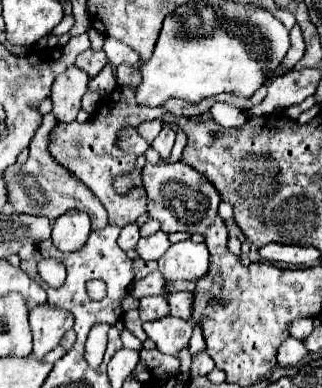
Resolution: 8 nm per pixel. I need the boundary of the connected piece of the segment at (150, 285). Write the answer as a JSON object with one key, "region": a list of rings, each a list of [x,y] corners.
{"region":[[[152,272],[148,274],[146,278],[142,280],[136,280],[132,284],[132,290],[130,290],[132,296],[136,298],[144,298],[144,296],[150,296],[150,294],[168,294],[168,288],[164,286],[164,278],[160,272]]]}

